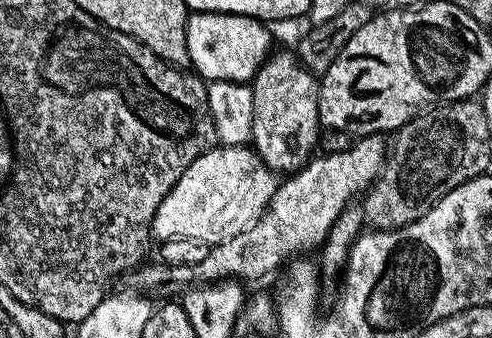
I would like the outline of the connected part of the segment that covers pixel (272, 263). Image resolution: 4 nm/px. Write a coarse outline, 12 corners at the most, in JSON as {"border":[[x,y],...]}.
{"border":[[358,137],[278,185],[251,228],[194,266],[142,265],[136,289],[261,278],[320,247],[377,181],[386,139]]}

